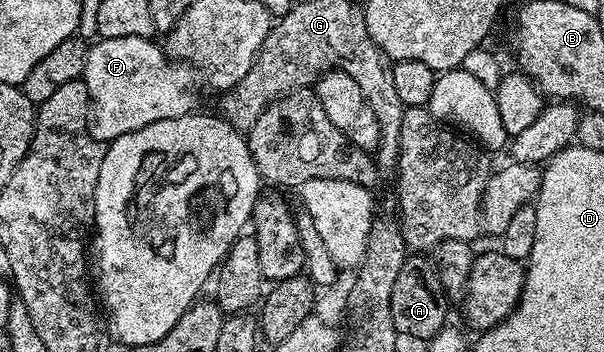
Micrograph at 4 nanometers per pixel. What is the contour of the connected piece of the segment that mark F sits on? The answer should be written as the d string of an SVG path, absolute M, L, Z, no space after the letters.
M126 36L100 38L89 45L82 81L88 89L92 135L100 142L113 142L118 136L126 136L126 132L138 132L138 128L146 128L146 124L154 124L158 120L174 120L174 116L186 116L197 109L197 71L187 62L170 60L163 45L156 43L155 46L154 43L152 38Z

